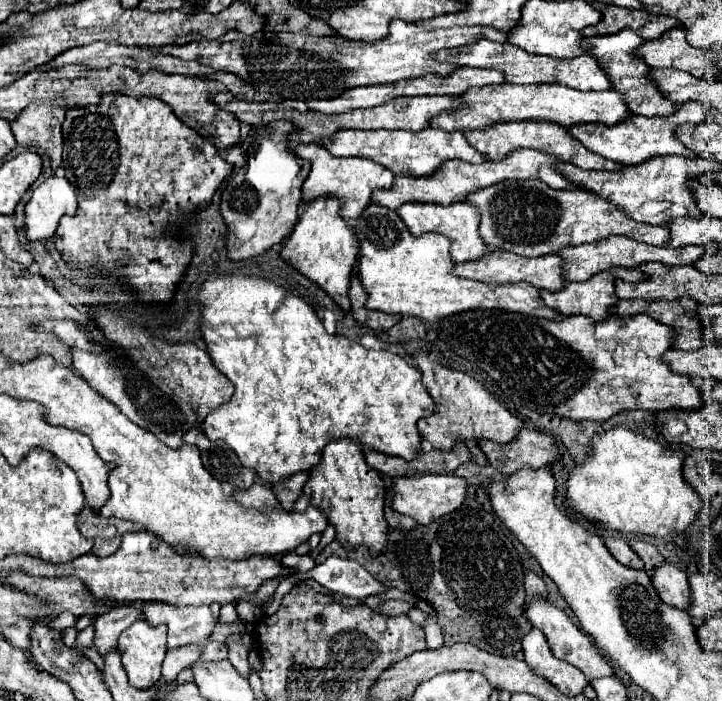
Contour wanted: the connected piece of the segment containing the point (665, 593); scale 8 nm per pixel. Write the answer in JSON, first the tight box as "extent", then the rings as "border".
{"extent":[653,564,691,610],"border":[[[661,564],[659,570],[653,570],[653,586],[657,590],[657,596],[667,602],[669,606],[675,606],[679,610],[689,610],[691,606],[691,588],[687,582],[687,574],[671,564]]]}

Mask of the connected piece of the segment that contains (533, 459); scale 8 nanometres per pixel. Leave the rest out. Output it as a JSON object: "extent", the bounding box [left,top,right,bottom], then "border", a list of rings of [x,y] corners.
{"extent":[479,428,559,476],"border":[[[523,428],[521,434],[511,444],[479,442],[479,446],[487,454],[489,464],[503,476],[515,474],[521,468],[539,470],[559,460],[555,438],[527,428]]]}

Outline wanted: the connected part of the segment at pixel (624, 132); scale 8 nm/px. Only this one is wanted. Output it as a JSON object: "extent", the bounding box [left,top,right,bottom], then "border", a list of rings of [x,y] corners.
{"extent":[567,102,705,164],"border":[[[685,102],[685,104],[677,104],[675,114],[671,114],[669,118],[641,118],[641,116],[629,116],[621,122],[617,122],[617,126],[601,126],[599,122],[589,124],[589,126],[569,126],[567,132],[573,134],[575,140],[579,140],[585,148],[589,148],[595,154],[601,154],[613,162],[621,162],[621,164],[639,164],[645,162],[651,156],[665,156],[665,154],[681,154],[687,158],[693,158],[695,154],[691,150],[687,150],[677,138],[675,138],[675,128],[683,126],[685,122],[693,122],[693,124],[701,124],[705,122],[705,106],[701,106],[701,102]]]}

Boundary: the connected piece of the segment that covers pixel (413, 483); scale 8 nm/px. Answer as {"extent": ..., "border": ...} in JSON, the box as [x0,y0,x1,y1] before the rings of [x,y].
{"extent":[391,474,467,524],"border":[[[423,474],[411,478],[395,478],[391,486],[391,508],[399,514],[411,516],[419,524],[429,524],[457,510],[465,502],[465,486],[467,482],[455,474]]]}

